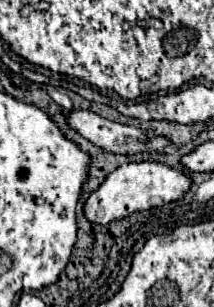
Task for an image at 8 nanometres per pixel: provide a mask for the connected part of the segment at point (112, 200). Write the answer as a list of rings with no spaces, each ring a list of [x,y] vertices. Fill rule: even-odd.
[[[126,162],[106,176],[106,180],[84,202],[84,216],[96,224],[110,224],[126,218],[132,212],[148,210],[172,200],[180,200],[190,188],[190,178],[178,170],[172,170],[158,162]]]

